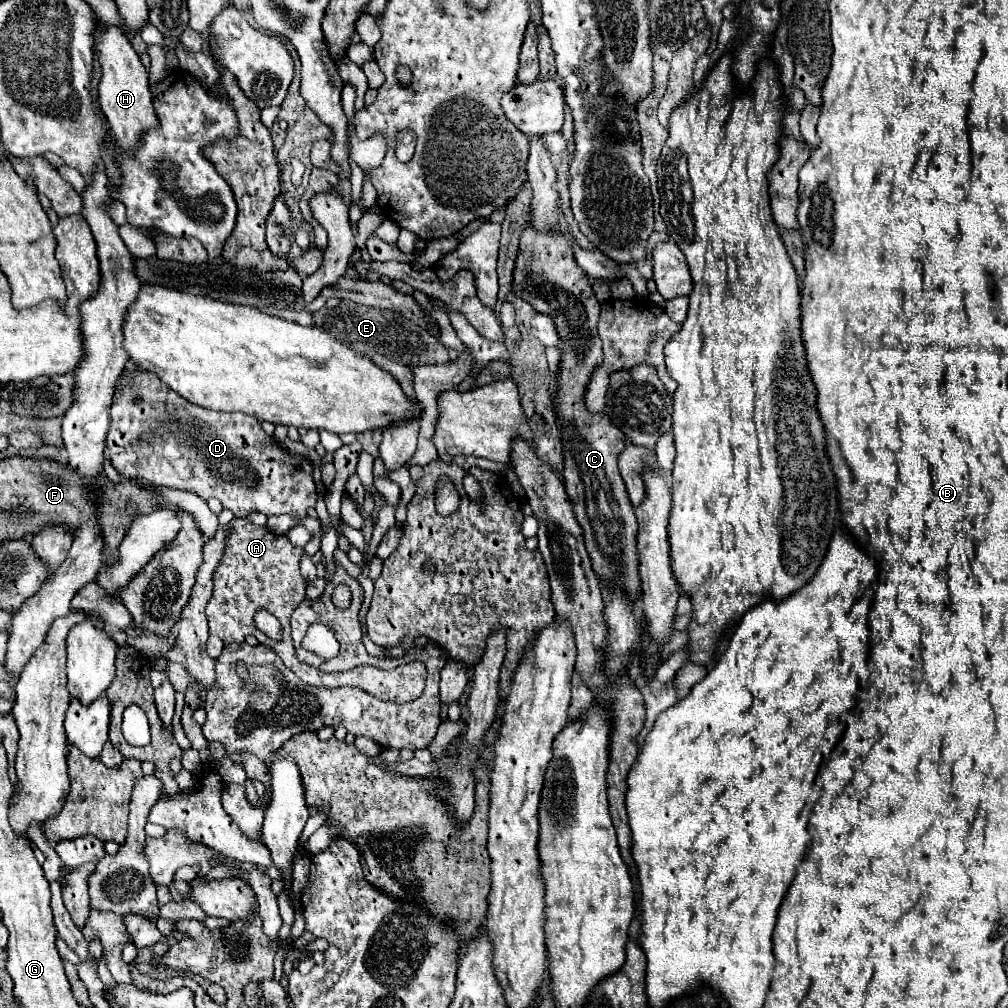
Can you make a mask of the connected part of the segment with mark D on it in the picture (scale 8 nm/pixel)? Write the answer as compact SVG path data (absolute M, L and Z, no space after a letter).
M134 372L122 378L114 392L114 402L110 406L110 430L106 436L106 460L118 470L120 476L140 478L148 484L170 486L176 490L190 490L208 498L218 498L224 508L230 508L234 516L248 516L250 512L288 514L294 520L306 516L306 510L316 506L318 490L312 476L312 462L304 456L290 454L272 436L268 436L254 416L244 416L240 412L212 412L184 400L180 394L172 392L162 380L152 372Z

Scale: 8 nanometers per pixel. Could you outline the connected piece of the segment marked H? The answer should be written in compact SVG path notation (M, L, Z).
M96 20L94 30L94 50L98 54L98 64L102 68L100 84L98 84L98 100L100 108L112 128L112 134L124 152L134 152L140 140L140 134L158 126L156 114L152 108L152 94L148 86L148 72L142 66L136 50L130 40L124 36L118 26L100 26Z

